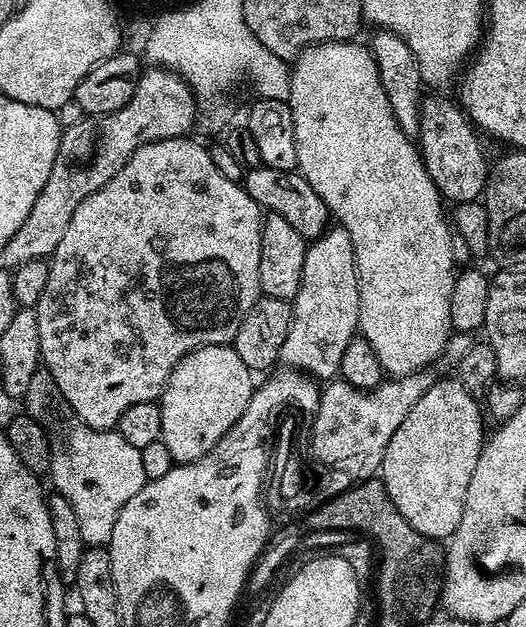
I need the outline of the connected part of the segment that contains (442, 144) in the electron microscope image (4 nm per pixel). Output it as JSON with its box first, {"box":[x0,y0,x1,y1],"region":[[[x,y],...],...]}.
{"box":[416,94,488,205],"region":[[[426,94],[421,97],[419,130],[416,135],[416,145],[428,170],[428,178],[432,178],[438,187],[443,201],[450,203],[451,200],[451,205],[478,200],[485,193],[488,171],[488,159],[482,153],[482,144],[478,141],[479,133],[453,99],[445,100],[442,94],[430,95],[434,96]]]}

